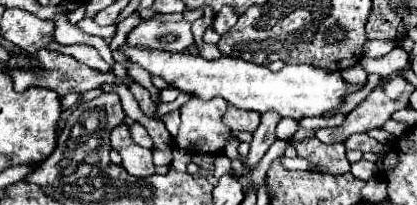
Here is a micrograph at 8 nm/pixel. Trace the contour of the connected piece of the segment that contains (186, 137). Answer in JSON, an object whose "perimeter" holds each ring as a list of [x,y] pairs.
{"perimeter":[[[191,97],[181,109],[181,127],[175,137],[175,145],[193,153],[217,153],[225,147],[231,129],[221,121],[227,111],[227,101]]]}

